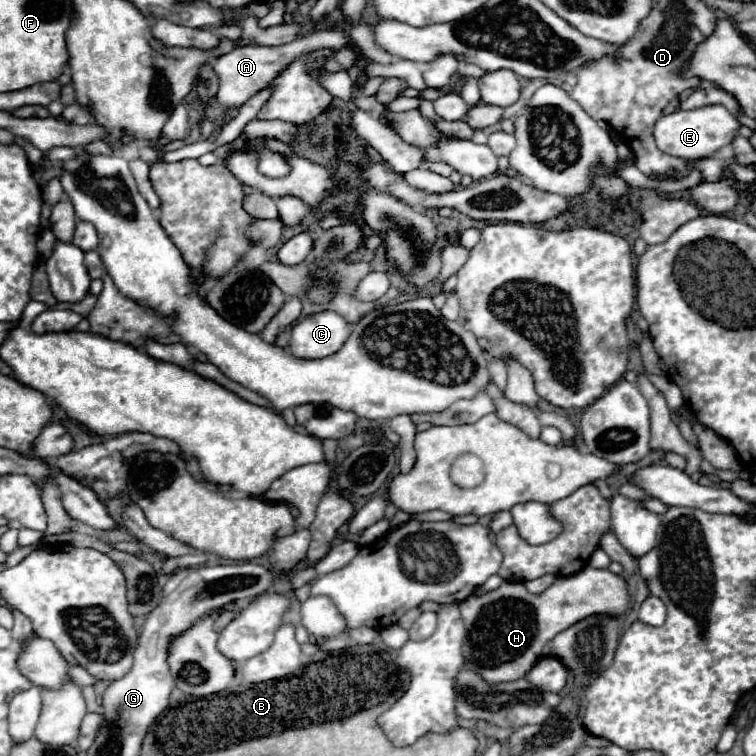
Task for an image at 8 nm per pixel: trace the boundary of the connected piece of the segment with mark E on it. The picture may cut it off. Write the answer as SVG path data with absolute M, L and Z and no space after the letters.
M704 106L688 112L676 110L672 114L662 116L656 122L654 140L656 140L656 146L670 156L676 156L682 160L698 160L698 158L712 156L722 146L730 144L732 138L736 136L738 126L740 122L724 106Z

